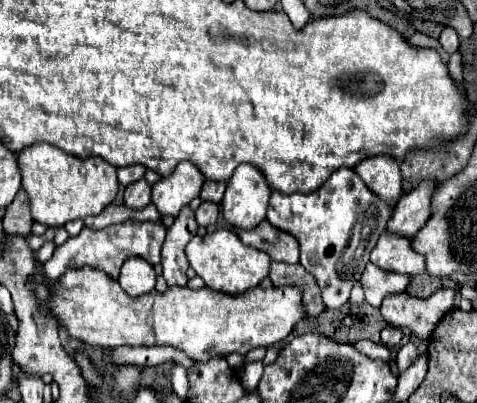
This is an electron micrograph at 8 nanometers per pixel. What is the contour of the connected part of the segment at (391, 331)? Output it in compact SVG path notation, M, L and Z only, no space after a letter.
M384 328L382 330L382 344L384 346L394 348L394 346L400 344L400 340L402 340L402 330L400 328Z

